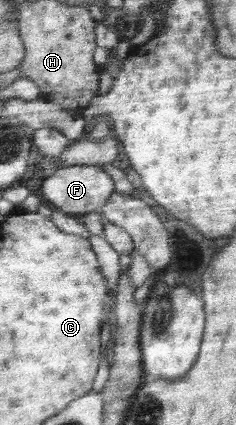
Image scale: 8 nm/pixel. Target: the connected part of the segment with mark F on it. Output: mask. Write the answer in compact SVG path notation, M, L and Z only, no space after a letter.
M75 165L62 167L54 175L47 176L42 191L45 198L64 213L85 216L107 206L112 196L116 194L116 182L100 165Z

